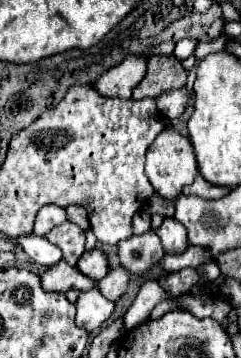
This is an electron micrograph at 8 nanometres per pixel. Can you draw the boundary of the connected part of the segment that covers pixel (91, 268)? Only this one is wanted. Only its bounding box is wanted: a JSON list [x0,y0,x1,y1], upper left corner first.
[78,249,108,281]

